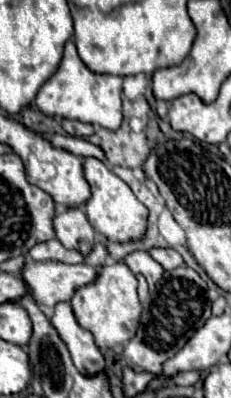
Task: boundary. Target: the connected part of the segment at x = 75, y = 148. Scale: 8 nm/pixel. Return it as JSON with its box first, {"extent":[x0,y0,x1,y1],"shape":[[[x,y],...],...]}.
{"extent":[48,135,106,161],"shape":[[[50,135],[48,137],[52,141],[54,147],[66,149],[78,157],[98,157],[100,161],[106,161],[106,153],[102,151],[102,147],[90,143],[84,137],[72,137],[72,135]]]}

